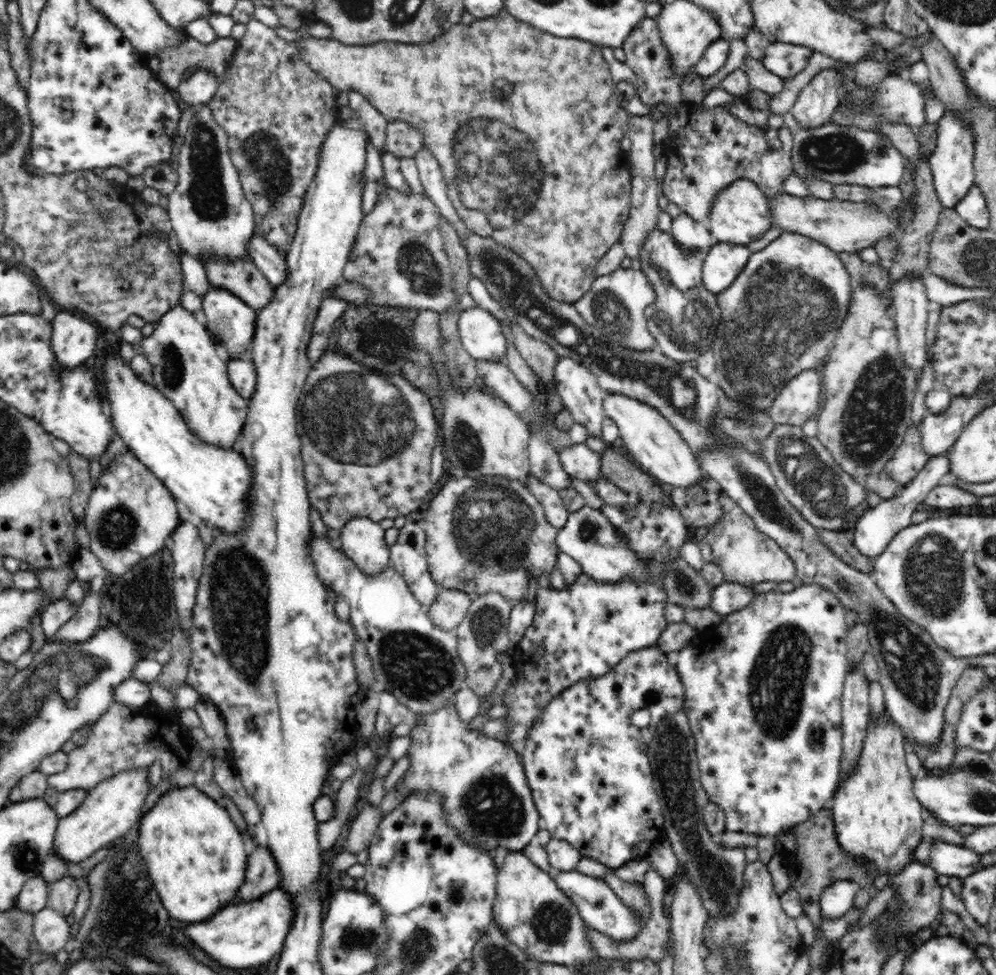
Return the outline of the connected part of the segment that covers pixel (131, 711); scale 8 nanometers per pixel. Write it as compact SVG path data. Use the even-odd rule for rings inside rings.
M168 688L174 695L175 707L171 711L166 711L162 707L158 707L151 700L142 706L126 706L125 704L112 703L109 710L106 711L94 724L90 736L84 745L78 745L72 751L68 752L68 760L66 768L62 772L47 776L47 786L57 790L59 793L80 787L89 791L104 779L114 776L120 771L131 768L139 769L140 767L150 767L155 760L160 760L162 764L162 778L169 776L171 779L171 787L168 789L177 789L178 787L187 787L188 785L196 785L196 788L204 792L206 796L212 797L216 802L225 805L229 800L224 800L226 795L219 785L213 779L214 756L208 753L208 745L198 743L191 736L190 728L181 725L179 716L182 709L177 708L176 688Z

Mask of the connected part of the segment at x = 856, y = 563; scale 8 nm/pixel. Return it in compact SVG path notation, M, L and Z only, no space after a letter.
M819 530L820 539L822 543L828 546L838 558L846 562L846 564L852 566L856 570L861 570L867 575L872 575L873 561L866 558L855 546L852 541L846 538L842 530L830 531Z

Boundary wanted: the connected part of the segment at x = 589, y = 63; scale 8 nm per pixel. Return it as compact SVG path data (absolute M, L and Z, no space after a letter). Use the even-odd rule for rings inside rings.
M504 8L488 19L475 20L470 25L453 25L438 39L421 45L381 41L364 47L346 46L333 38L313 37L304 38L295 44L300 51L299 57L312 70L324 77L336 90L352 89L366 98L386 118L388 123L403 121L422 133L424 146L432 151L440 163L447 186L447 195L469 231L478 233L482 237L492 237L504 248L508 248L522 257L536 271L544 291L558 301L574 303L590 290L592 283L596 280L596 265L600 258L610 251L613 244L621 239L621 232L631 209L632 175L629 153L622 150L620 140L628 132L628 125L632 116L620 107L618 99L616 99L612 73L608 64L609 55L603 48L584 40L550 36L546 32L540 32L539 29L536 32L536 28L532 24L514 19ZM498 80L506 80L506 82L513 84L512 92L504 95L498 94L496 92ZM532 144L534 144L536 156L540 160L540 168L532 160L532 154L534 154Z

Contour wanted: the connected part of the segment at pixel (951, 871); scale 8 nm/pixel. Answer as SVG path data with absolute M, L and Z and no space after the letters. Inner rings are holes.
M923 837L914 848L912 860L932 865L939 875L966 878L979 871L980 855L966 847Z

